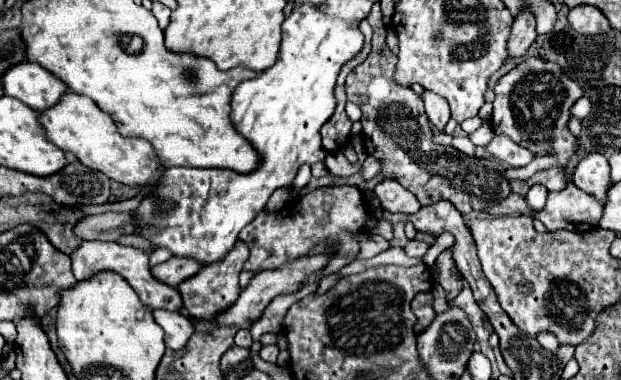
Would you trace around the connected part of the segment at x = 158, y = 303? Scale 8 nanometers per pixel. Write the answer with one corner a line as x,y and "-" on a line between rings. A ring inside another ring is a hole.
83,241
79,249
71,255
71,261
73,261
73,275
77,277
77,281
85,281
87,277
93,277
99,271
115,271
135,289
135,293
147,307
167,309
167,311
179,311
183,307
181,295
175,287
155,281
155,277
151,275
151,267
149,267
149,255
143,253
141,249
125,247
117,243
103,243
103,241

